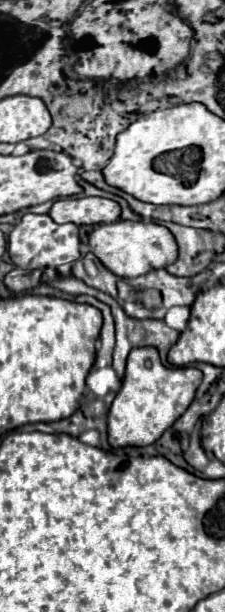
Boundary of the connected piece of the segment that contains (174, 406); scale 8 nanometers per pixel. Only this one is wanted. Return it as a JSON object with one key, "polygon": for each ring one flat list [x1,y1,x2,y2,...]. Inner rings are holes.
{"polygon":[[134,348,128,354,128,364,126,364,126,374,122,380,122,388,118,390,112,406,110,406,110,414,108,414,108,442,112,448,122,448,122,446,148,446,152,442,156,442,162,432,166,428,170,428,176,418,180,418,186,408,190,406,196,388,202,382,202,372,198,368,166,368,160,362,160,356,156,352,156,348],[146,360,152,362,150,368,146,368]]}

